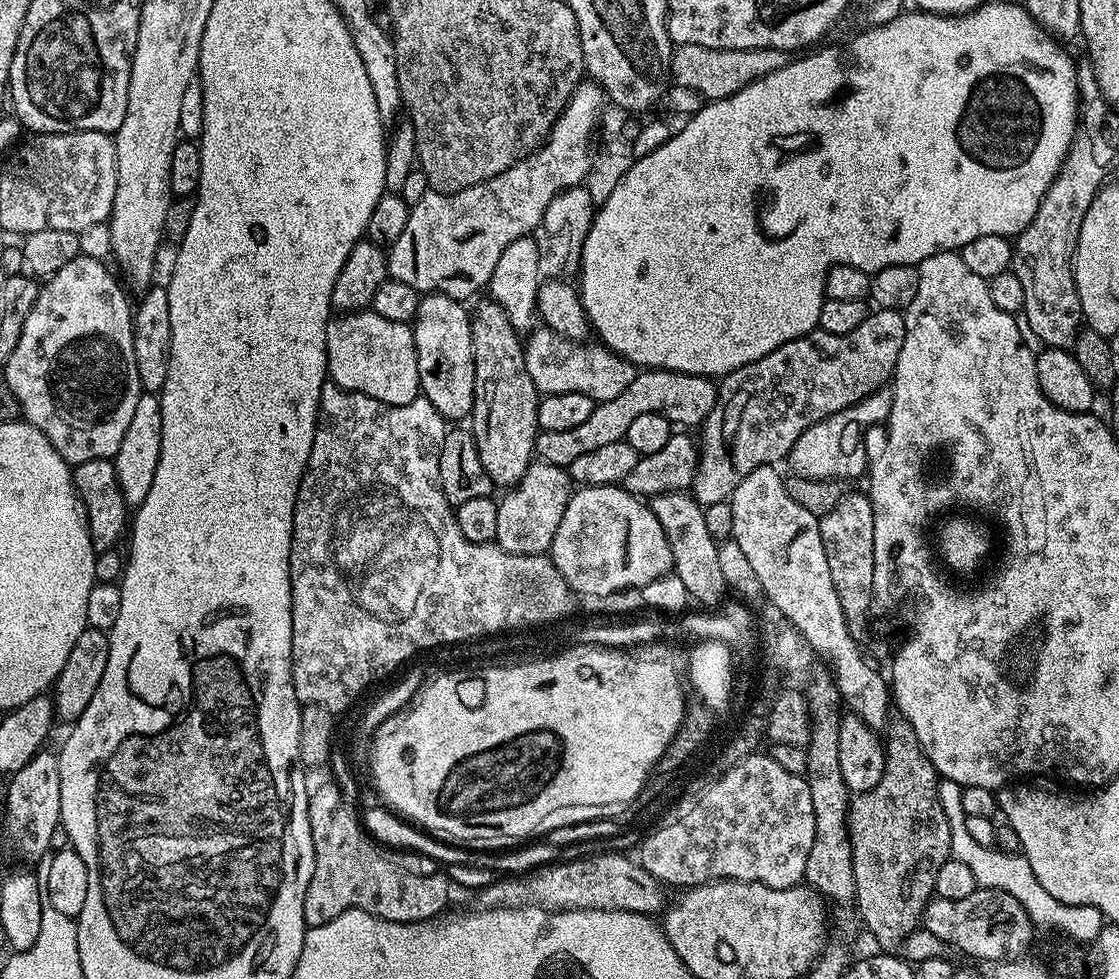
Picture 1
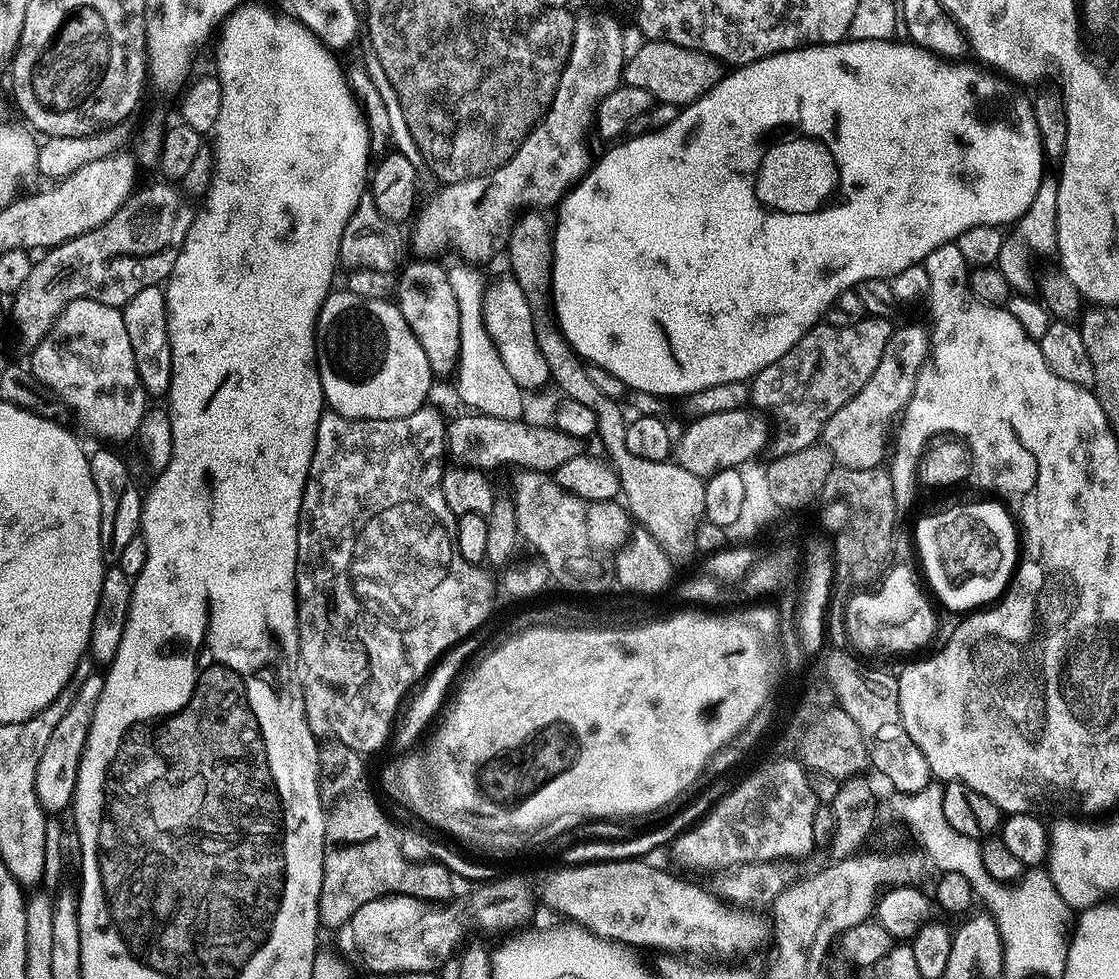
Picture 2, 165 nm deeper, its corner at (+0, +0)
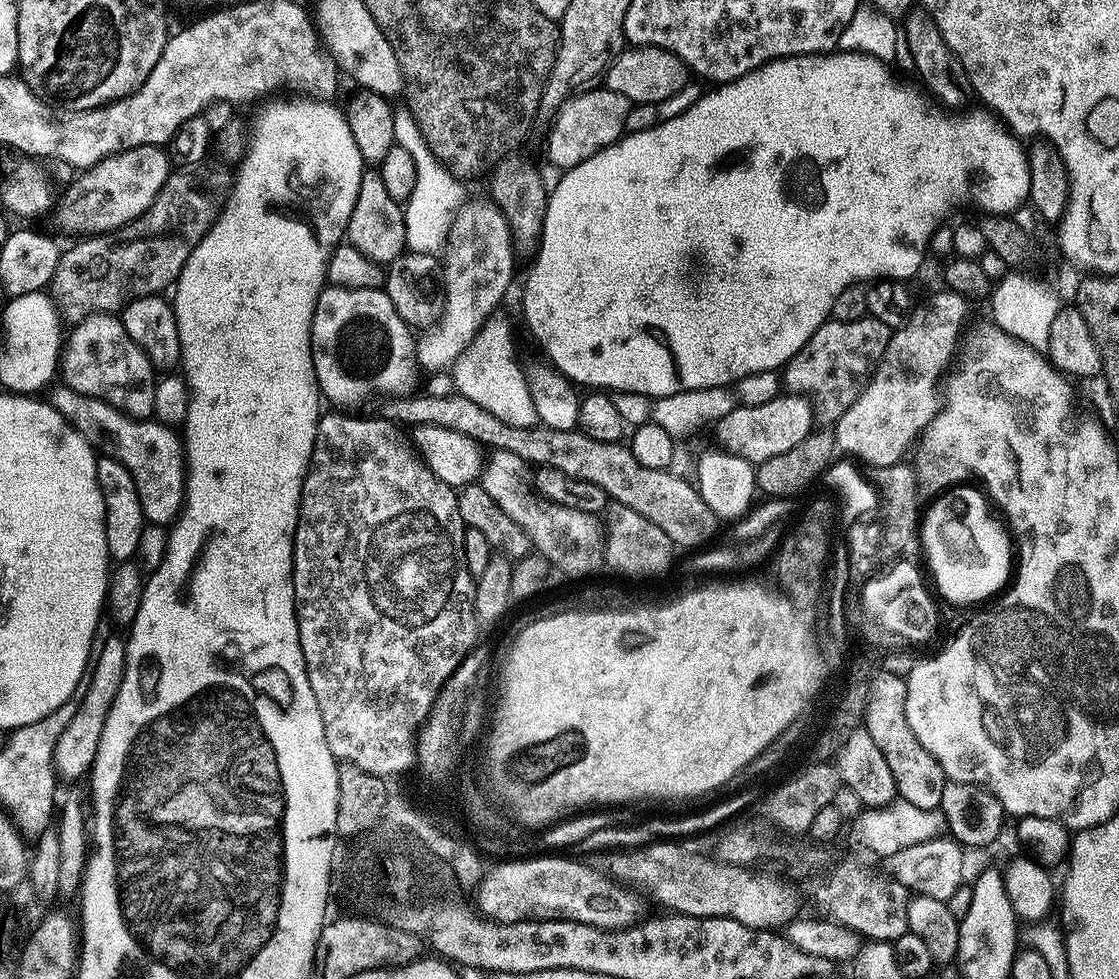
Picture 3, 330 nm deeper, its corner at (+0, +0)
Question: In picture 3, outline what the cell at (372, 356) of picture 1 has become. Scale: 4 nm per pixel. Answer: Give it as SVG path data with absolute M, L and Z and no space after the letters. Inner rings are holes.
M325 287L317 297L316 308L312 311L310 335L312 369L316 372L316 383L321 393L332 400L344 400L347 396L372 396L375 392L411 393L418 368L412 361L414 340L408 337L408 332L409 325L396 313L394 302L390 302L387 292L380 288Z

